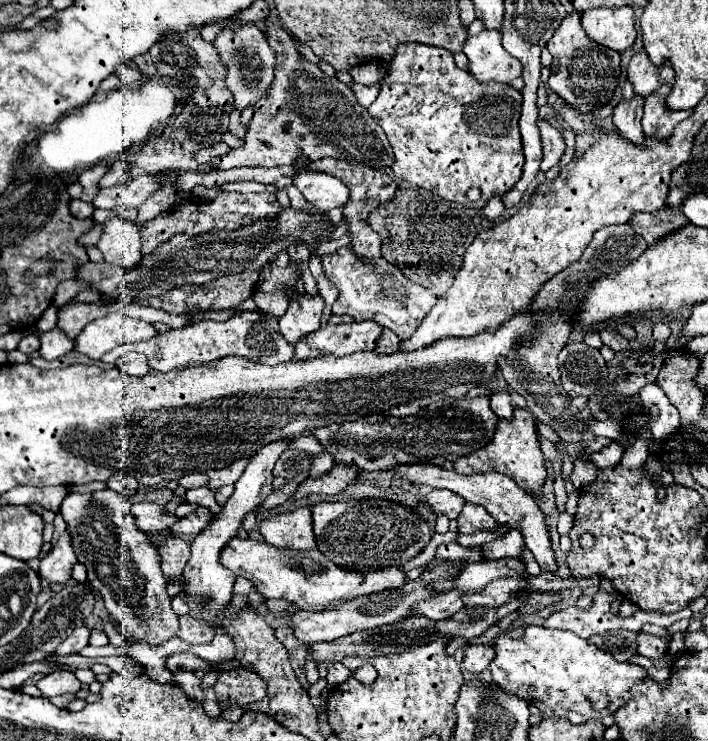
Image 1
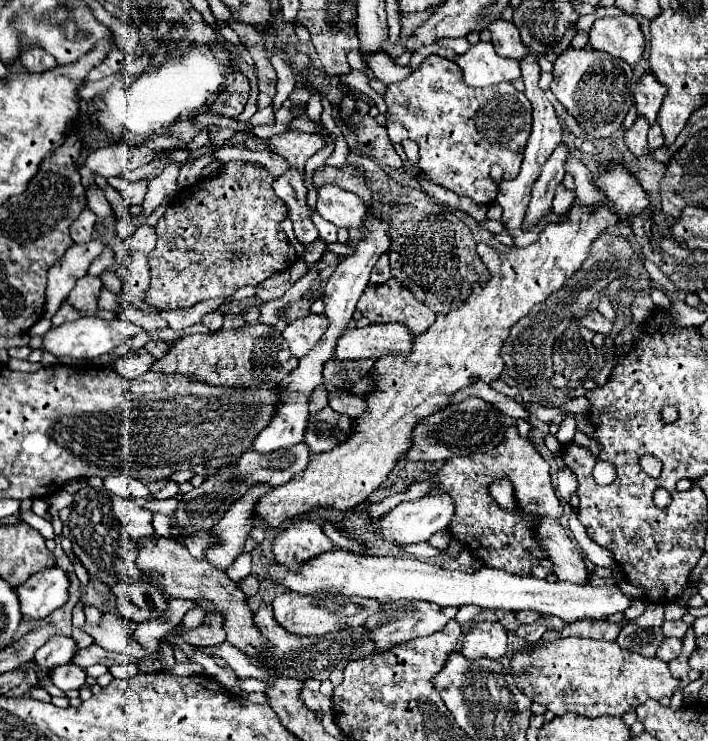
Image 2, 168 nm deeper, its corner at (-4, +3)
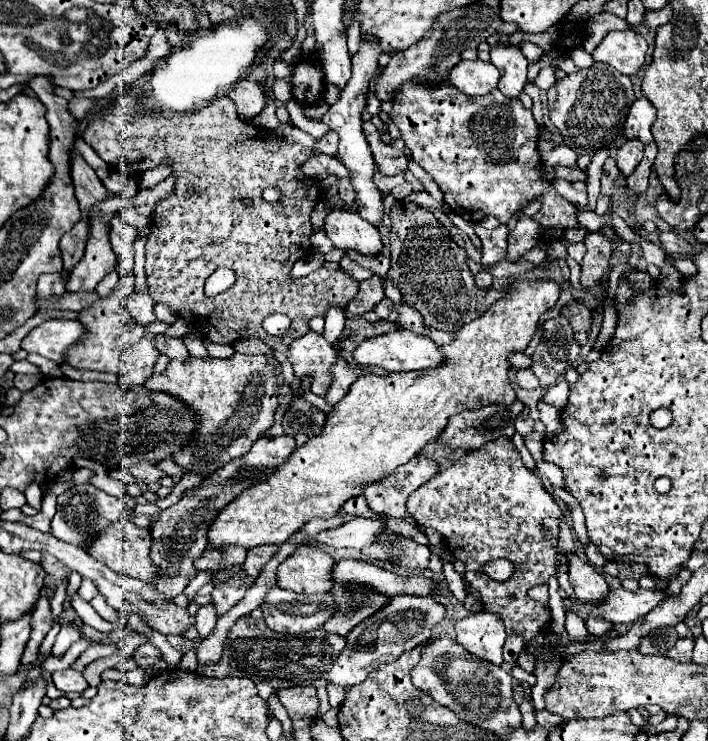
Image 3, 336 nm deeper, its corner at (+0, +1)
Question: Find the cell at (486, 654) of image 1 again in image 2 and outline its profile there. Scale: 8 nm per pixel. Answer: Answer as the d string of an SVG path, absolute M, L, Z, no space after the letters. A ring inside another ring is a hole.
M476 623L464 635L462 653L466 659L500 659L506 653L506 629L502 623Z

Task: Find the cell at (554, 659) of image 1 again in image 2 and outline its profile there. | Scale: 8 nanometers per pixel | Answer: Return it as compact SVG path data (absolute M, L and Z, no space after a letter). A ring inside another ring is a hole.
M562 637L554 641L536 641L518 649L508 667L516 687L534 703L542 703L554 715L578 713L584 717L624 715L642 705L648 697L672 697L678 681L670 675L668 663L658 657L640 657L620 649L616 643Z

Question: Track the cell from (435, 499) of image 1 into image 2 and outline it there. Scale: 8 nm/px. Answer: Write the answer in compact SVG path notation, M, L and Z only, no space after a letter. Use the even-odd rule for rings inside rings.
M448 493L438 495L426 495L422 499L404 501L380 519L380 531L386 539L398 541L398 543L422 543L428 541L436 531L448 529L448 523L454 515L454 499Z

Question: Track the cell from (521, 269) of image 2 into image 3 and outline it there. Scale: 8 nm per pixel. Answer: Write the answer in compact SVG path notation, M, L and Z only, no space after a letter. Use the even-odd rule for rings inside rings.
M534 279L534 281L516 281L508 287L506 297L496 301L480 319L464 325L456 333L456 341L450 345L442 345L440 351L446 355L446 365L436 367L436 371L408 371L408 375L386 375L378 377L374 373L358 377L348 395L334 405L330 413L326 413L326 425L316 435L310 437L304 445L296 447L296 451L276 467L272 475L264 481L244 489L236 499L224 507L218 517L208 527L208 547L222 549L240 545L246 551L258 545L276 543L282 545L292 533L296 533L304 523L314 517L328 519L334 517L346 499L352 495L360 495L362 487L368 483L380 481L388 477L396 467L408 463L418 451L424 449L426 443L436 439L450 415L462 411L474 411L492 403L512 405L516 401L516 391L508 379L510 371L510 355L516 351L524 351L534 337L536 323L542 313L552 309L560 297L560 287L548 279Z

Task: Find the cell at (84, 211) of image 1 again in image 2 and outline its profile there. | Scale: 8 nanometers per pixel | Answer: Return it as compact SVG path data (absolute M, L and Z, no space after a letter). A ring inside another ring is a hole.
M84 209L80 213L80 217L70 225L70 237L74 239L74 243L90 241L92 231L94 231L94 223L96 223L96 215L90 209Z

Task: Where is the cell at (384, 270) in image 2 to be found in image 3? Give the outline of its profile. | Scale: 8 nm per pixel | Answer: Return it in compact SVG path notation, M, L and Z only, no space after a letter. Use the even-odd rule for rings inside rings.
M374 274L369 280L360 283L358 295L356 299L352 299L352 303L348 303L346 313L360 317L368 311L374 311L372 307L376 307L382 299L384 299L384 287Z

